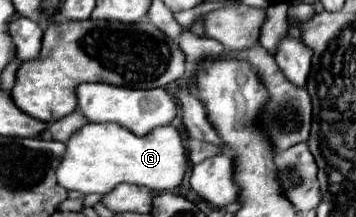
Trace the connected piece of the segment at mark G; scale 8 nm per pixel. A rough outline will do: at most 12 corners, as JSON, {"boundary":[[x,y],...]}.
{"boundary":[[116,122],[68,140],[58,184],[106,194],[122,182],[182,184],[182,132],[140,138]]}

